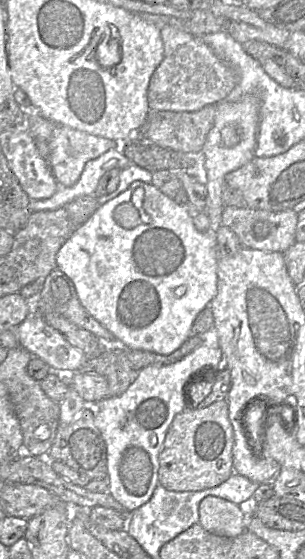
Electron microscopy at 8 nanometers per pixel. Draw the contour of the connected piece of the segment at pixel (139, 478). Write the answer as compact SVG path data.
M199 346L180 360L166 365L150 365L141 369L130 386L118 396L107 396L93 405L94 423L106 444L108 493L131 513L152 496L159 484L159 455L173 418L188 406L187 388L204 375L203 371L217 371L223 365L219 347Z

